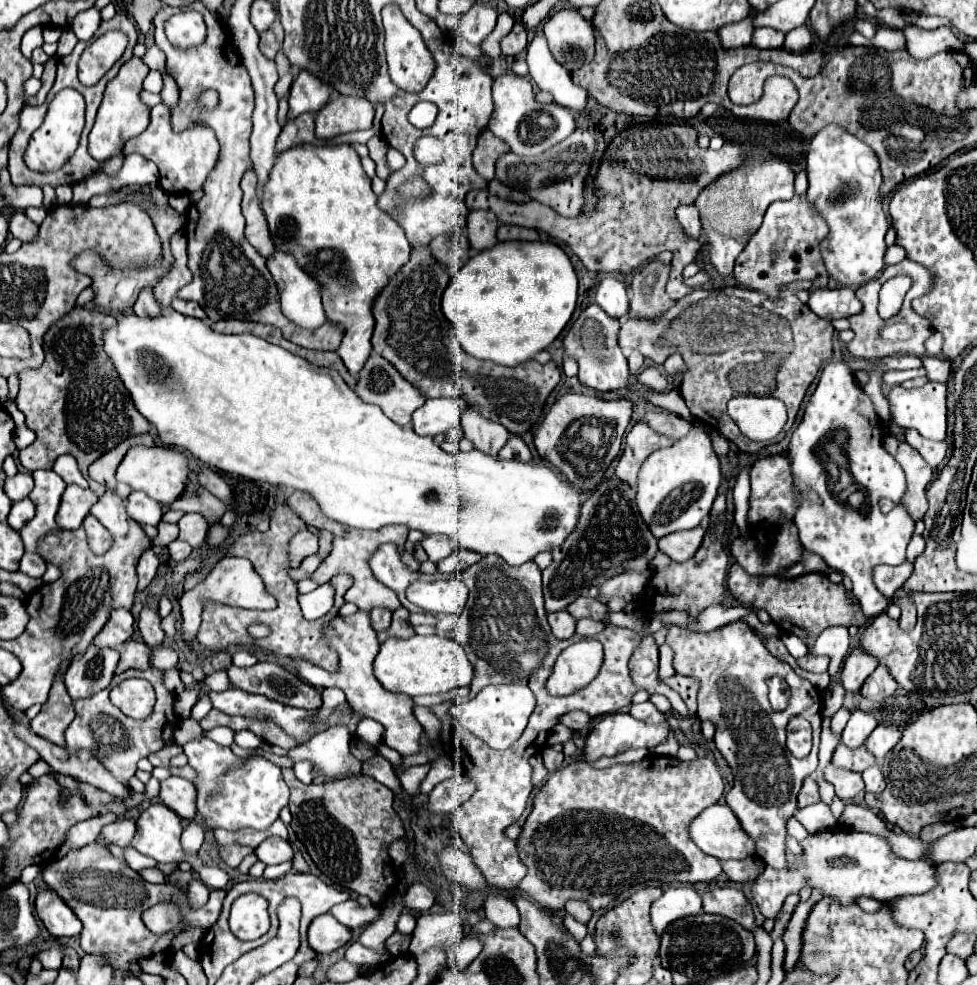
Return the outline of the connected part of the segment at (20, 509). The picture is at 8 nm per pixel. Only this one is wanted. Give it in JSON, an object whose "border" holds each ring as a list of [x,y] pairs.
{"border":[[[24,499],[24,501],[12,503],[12,511],[8,515],[8,525],[12,529],[20,531],[32,517],[34,517],[34,505],[30,499]]]}

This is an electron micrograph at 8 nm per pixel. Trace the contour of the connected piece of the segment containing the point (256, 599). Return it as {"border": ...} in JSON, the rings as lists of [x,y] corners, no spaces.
{"border":[[[224,557],[224,559],[220,559],[216,563],[216,567],[206,575],[204,581],[200,581],[190,591],[182,593],[182,597],[180,597],[182,637],[184,637],[186,643],[192,643],[196,639],[196,633],[198,633],[198,627],[200,627],[200,613],[202,613],[206,601],[215,601],[246,609],[274,609],[276,607],[274,597],[264,589],[264,583],[260,581],[260,575],[254,573],[250,561],[240,559],[240,557]]]}

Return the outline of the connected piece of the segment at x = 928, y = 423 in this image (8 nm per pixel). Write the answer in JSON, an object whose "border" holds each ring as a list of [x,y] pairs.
{"border":[[[928,381],[924,387],[920,389],[904,389],[900,385],[892,387],[886,395],[888,403],[890,403],[890,413],[892,413],[892,423],[896,423],[898,427],[914,427],[920,431],[922,437],[934,439],[934,441],[942,441],[946,439],[946,393],[948,393],[948,385],[946,383],[936,383],[936,381]]]}

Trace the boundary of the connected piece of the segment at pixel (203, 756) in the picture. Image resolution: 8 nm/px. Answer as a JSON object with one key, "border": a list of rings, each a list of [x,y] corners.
{"border":[[[208,737],[188,741],[184,745],[184,755],[188,757],[188,765],[198,771],[198,813],[204,817],[204,823],[210,829],[224,827],[228,831],[236,831],[252,827],[260,831],[272,825],[278,819],[278,813],[288,805],[290,789],[282,779],[280,767],[264,757],[232,769],[240,757],[236,757],[230,747],[222,747]]]}

